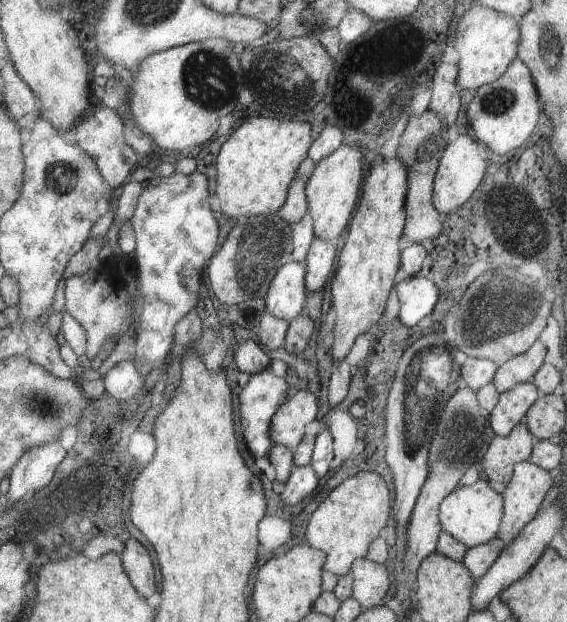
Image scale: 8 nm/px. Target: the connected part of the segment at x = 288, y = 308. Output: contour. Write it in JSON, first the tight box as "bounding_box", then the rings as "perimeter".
{"bounding_box":[267,262,309,322],"perimeter":[[[289,262],[285,264],[275,280],[271,282],[271,292],[267,294],[267,310],[281,318],[293,322],[305,308],[305,300],[309,298],[307,288],[307,264]]]}

